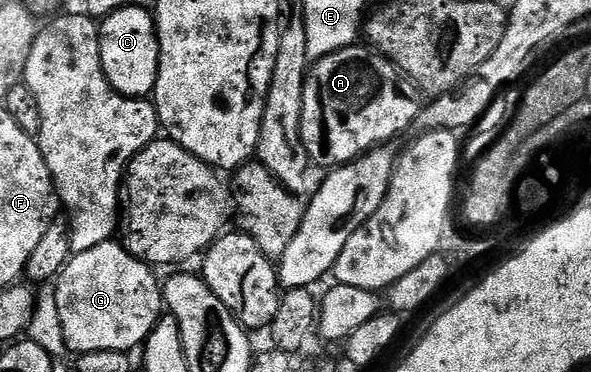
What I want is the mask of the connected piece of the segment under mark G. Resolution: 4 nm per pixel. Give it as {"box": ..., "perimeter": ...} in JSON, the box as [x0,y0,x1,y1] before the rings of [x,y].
{"box":[55,240,162,355],"perimeter":[[[113,240],[98,244],[98,248],[90,248],[81,254],[73,253],[64,265],[64,271],[60,277],[55,279],[56,298],[58,304],[59,319],[62,320],[62,329],[65,333],[65,344],[73,355],[89,354],[90,352],[110,352],[111,350],[123,350],[132,352],[132,349],[143,347],[144,341],[150,336],[150,332],[156,327],[156,321],[162,316],[162,282],[156,279],[157,271],[149,266],[147,262],[139,262],[128,250],[128,247],[119,241]]]}

